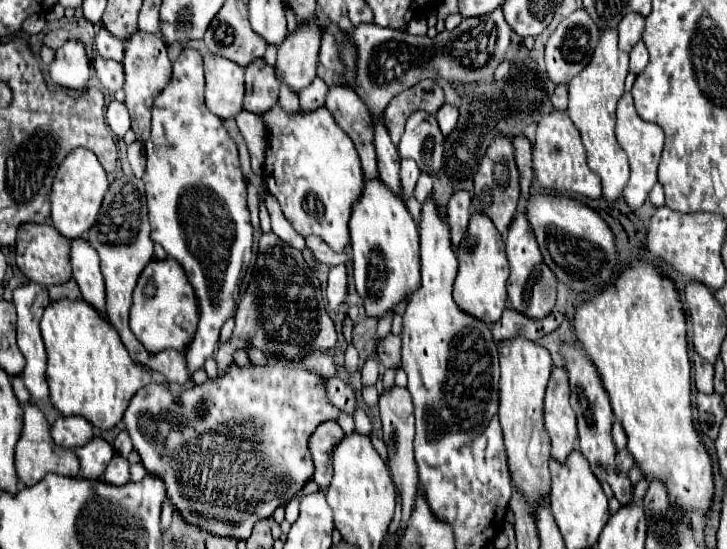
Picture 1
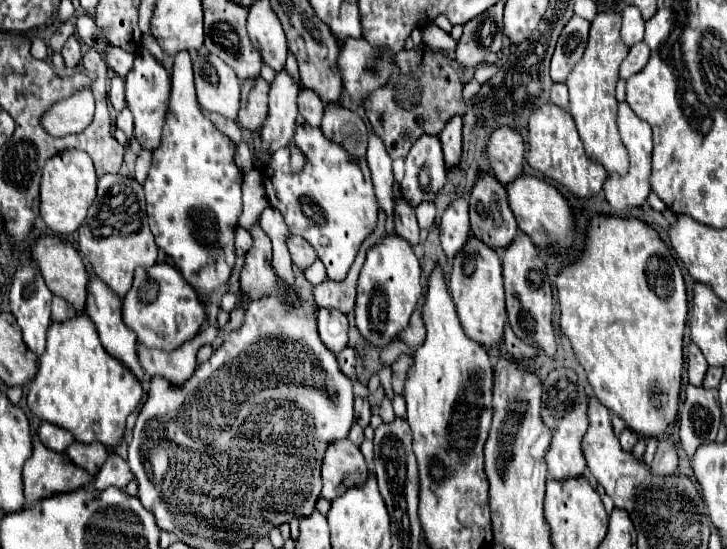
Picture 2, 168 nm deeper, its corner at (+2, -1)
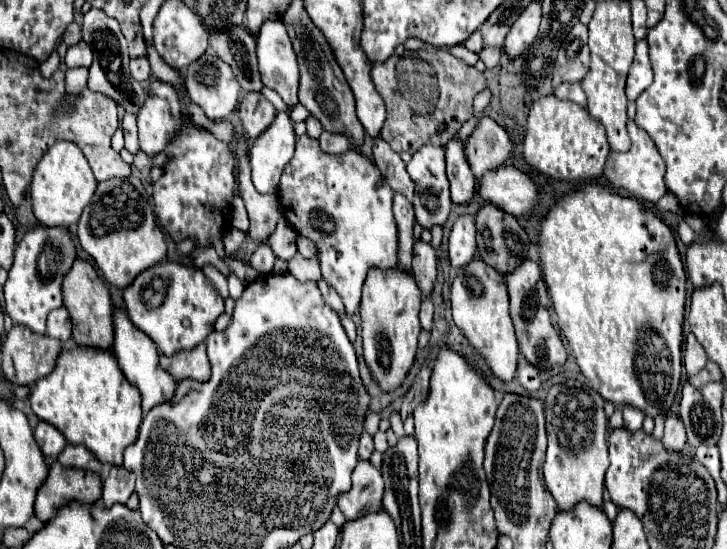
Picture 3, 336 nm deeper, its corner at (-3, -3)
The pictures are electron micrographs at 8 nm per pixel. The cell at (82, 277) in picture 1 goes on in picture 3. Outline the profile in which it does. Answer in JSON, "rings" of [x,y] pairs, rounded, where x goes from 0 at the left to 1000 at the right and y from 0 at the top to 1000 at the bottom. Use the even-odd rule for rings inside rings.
{"rings":[[[157,565],[157,648],[171,678],[171,685],[176,689],[176,696],[182,703],[187,703],[195,718],[195,747],[198,754],[217,740],[220,732],[231,732],[239,714],[242,714],[242,692],[237,692],[237,685],[231,685],[231,678],[226,678],[226,670],[220,670],[220,645],[217,645],[217,630],[209,623],[209,616],[204,616],[198,605],[193,605],[190,597],[184,597],[184,590],[176,583],[171,565]]]}

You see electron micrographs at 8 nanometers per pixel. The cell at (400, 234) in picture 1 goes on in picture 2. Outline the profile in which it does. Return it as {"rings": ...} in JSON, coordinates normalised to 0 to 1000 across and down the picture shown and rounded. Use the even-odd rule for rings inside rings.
{"rings":[[[532,426],[521,444],[505,455],[502,481],[494,499],[488,554],[488,590],[494,605],[516,634],[530,634],[541,623],[546,605],[560,594],[563,576],[579,543],[579,532],[579,485],[565,444],[554,441],[549,426]]]}

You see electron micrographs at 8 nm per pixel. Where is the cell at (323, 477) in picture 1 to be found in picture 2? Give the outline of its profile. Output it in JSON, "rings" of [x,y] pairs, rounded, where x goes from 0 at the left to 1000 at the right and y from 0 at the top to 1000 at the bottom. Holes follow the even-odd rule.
{"rings":[[[475,798],[472,805],[455,805],[447,820],[447,834],[442,845],[442,903],[450,911],[464,907],[480,885],[494,882],[505,863],[505,845],[494,816]]]}

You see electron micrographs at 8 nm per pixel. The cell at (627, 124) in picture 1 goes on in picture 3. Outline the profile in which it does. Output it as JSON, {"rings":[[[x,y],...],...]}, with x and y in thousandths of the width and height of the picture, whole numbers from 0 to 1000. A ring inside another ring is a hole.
{"rings":[[[864,219],[864,244],[869,251],[869,266],[864,277],[839,277],[831,306],[831,321],[842,335],[845,346],[850,350],[864,350],[867,357],[883,361],[889,368],[905,368],[916,353],[916,335],[913,335],[913,291],[908,277],[902,277],[902,266],[897,262],[894,248],[875,230],[872,219]]]}

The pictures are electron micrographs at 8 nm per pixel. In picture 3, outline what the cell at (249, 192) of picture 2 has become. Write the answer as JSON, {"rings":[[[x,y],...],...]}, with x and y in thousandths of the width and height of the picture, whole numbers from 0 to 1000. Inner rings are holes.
{"rings":[[[322,357],[319,372],[316,372],[316,408],[325,419],[341,423],[341,390],[336,379],[336,368],[330,364],[330,357]]]}

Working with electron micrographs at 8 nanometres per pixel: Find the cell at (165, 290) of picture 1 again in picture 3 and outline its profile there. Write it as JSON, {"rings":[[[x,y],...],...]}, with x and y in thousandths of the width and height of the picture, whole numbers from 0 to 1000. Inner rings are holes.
{"rings":[[[226,474],[187,503],[171,528],[171,557],[182,590],[204,608],[223,645],[239,645],[267,634],[286,616],[297,579],[308,568],[308,543],[278,492]]]}

